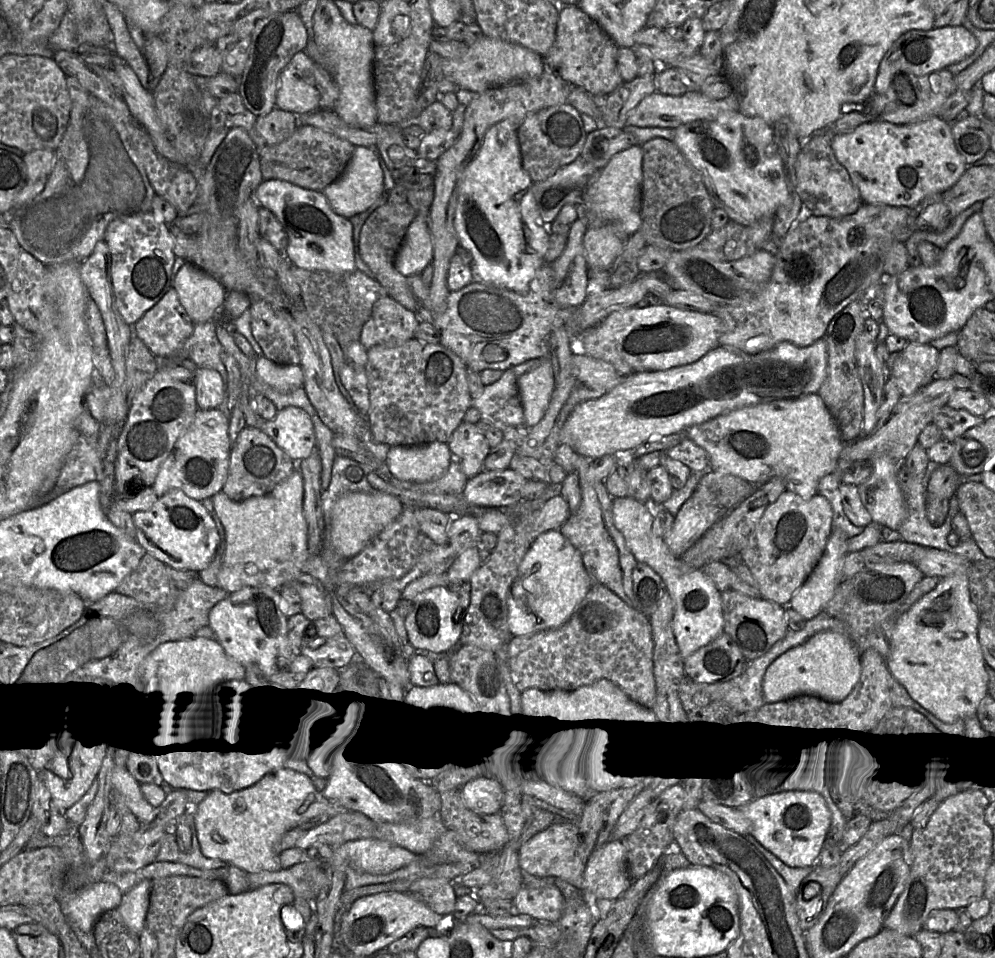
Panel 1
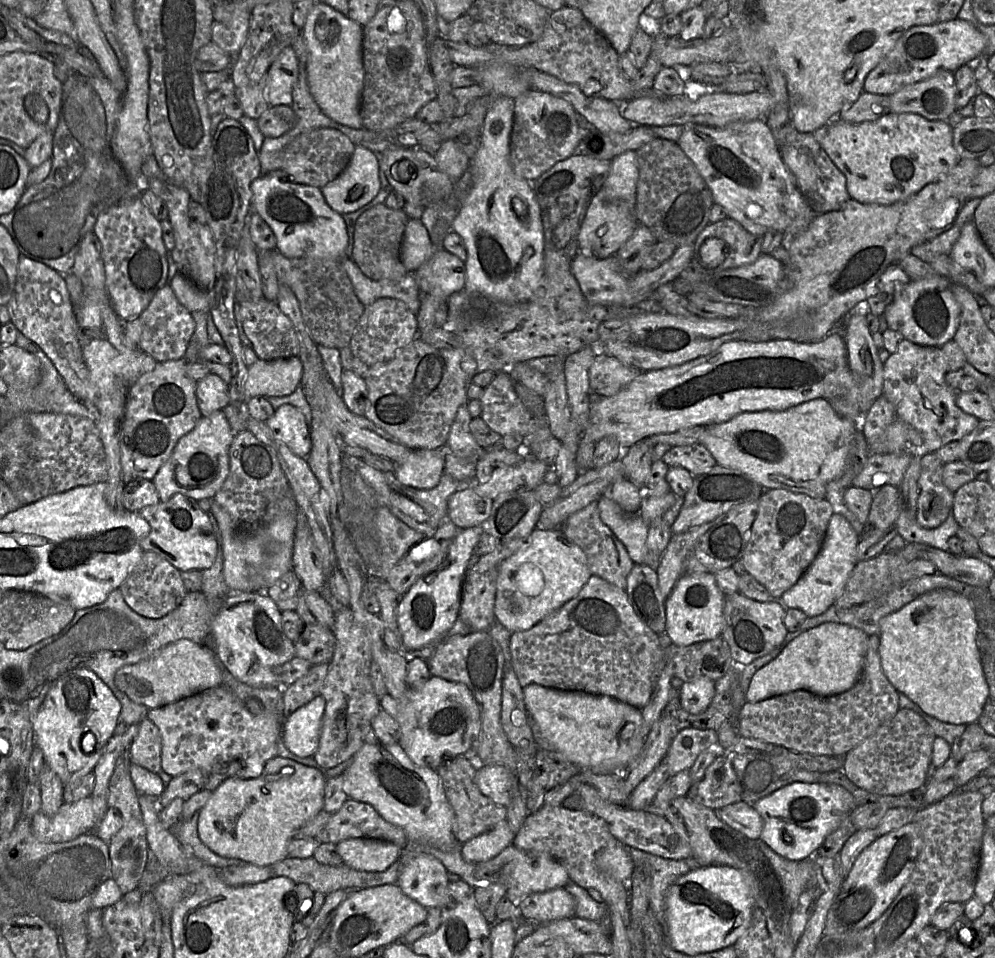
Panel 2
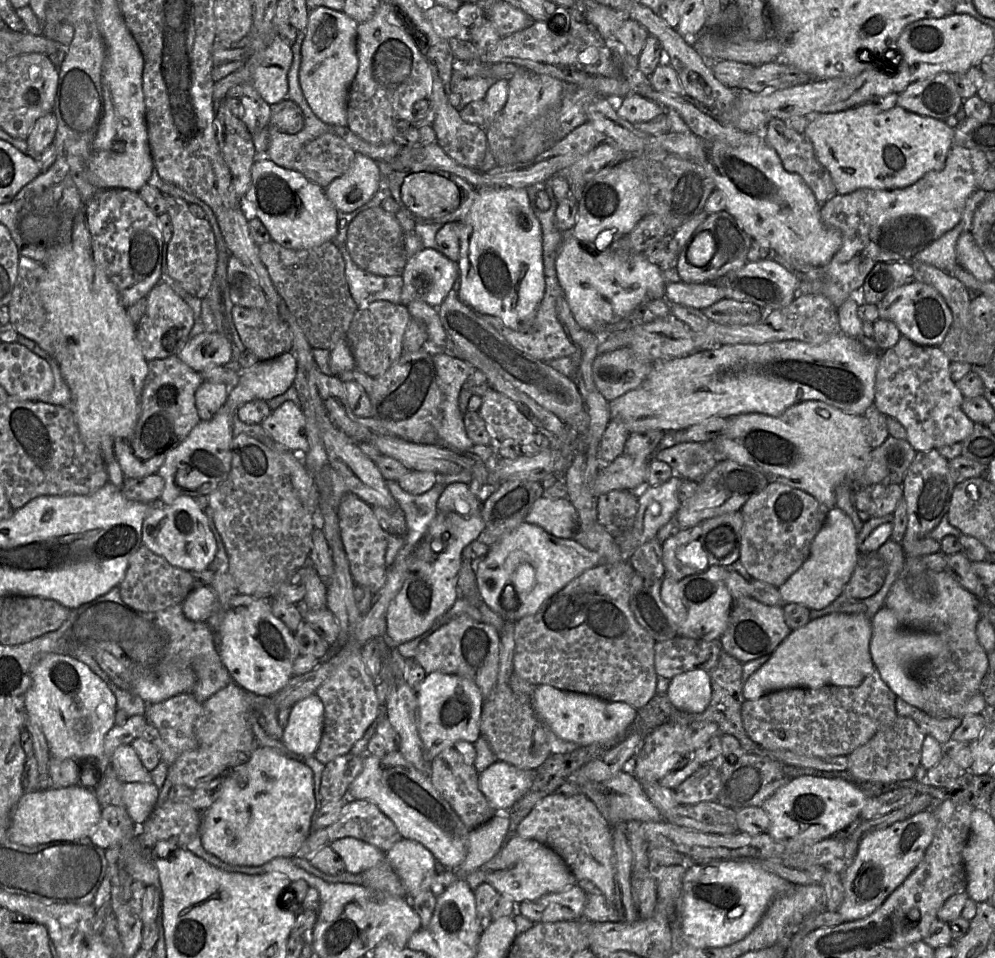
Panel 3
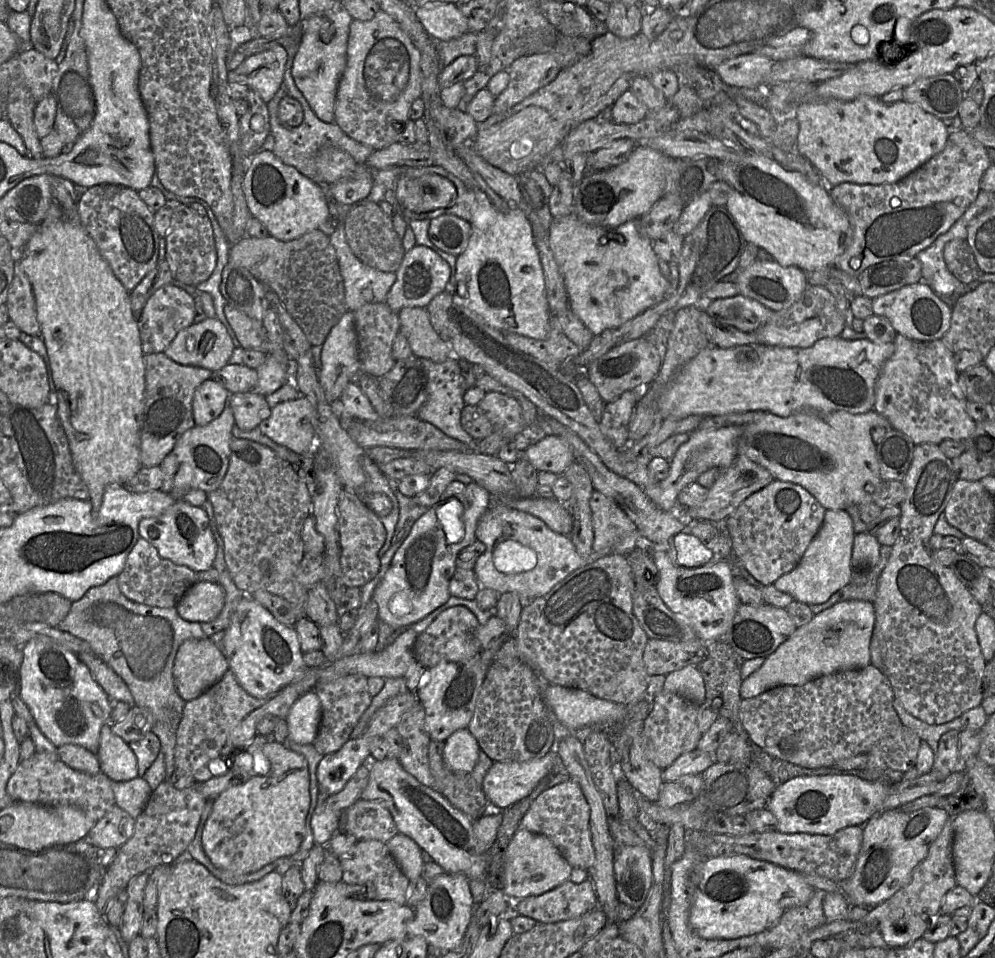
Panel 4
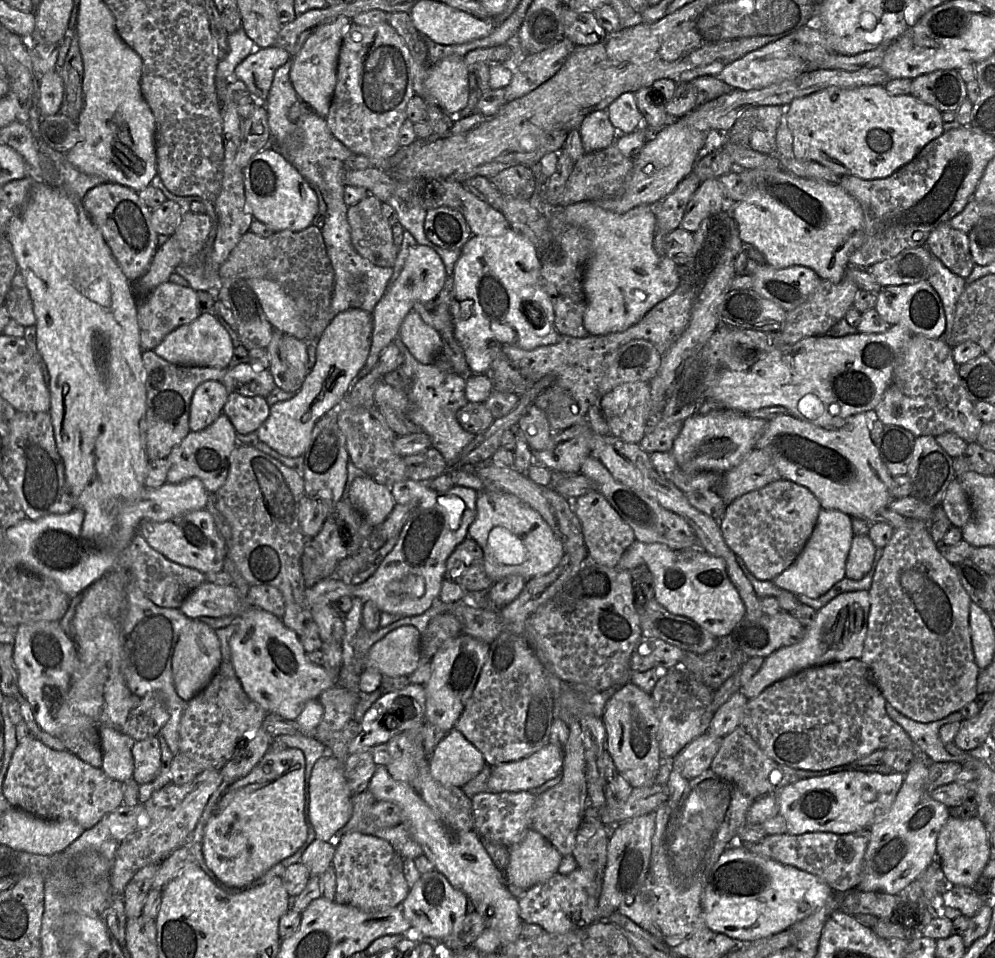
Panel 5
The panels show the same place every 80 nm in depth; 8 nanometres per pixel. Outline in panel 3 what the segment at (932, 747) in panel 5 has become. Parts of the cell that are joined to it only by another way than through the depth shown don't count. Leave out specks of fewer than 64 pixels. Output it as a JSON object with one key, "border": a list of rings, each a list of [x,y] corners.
{"border":[[[900,697],[896,698],[896,712],[899,716],[912,718],[926,736],[932,736],[943,746],[952,742],[952,734],[961,724],[961,718],[931,716]]]}

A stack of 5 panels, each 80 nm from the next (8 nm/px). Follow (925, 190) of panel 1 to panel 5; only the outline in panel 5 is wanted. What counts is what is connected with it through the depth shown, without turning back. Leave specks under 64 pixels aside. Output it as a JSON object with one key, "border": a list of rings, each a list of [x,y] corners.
{"border":[[[883,85],[830,87],[794,99],[785,110],[798,161],[815,162],[842,176],[872,180],[886,178],[910,162],[933,139],[944,133],[941,112],[913,95],[890,95]]]}

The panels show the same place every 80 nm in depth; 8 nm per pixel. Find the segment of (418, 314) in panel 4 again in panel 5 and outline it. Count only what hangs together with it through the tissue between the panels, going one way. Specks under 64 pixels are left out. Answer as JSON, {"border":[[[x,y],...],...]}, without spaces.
{"border":[[[413,310],[401,322],[398,335],[411,355],[423,364],[434,364],[444,351],[439,332]]]}

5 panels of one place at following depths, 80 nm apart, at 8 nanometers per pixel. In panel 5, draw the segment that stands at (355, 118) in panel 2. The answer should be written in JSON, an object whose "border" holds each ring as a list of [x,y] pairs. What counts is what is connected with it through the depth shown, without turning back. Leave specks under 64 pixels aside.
{"border":[[[339,15],[328,23],[319,26],[308,38],[301,50],[294,56],[290,70],[292,85],[305,102],[322,118],[329,113],[336,82],[339,54],[345,36],[345,31],[351,23],[351,19]]]}

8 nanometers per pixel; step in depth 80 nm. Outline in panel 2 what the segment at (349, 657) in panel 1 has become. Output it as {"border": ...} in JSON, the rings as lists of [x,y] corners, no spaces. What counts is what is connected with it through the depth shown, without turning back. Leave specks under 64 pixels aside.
{"border":[[[303,622],[295,655],[313,665],[330,663],[336,648],[336,637],[331,627]]]}

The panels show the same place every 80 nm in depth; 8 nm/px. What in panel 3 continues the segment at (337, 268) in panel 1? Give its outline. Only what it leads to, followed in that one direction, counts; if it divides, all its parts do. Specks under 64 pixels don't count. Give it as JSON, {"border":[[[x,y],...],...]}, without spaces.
{"border":[[[256,155],[251,184],[244,199],[267,228],[271,239],[286,248],[313,248],[333,242],[338,234],[338,211],[327,198],[325,189],[301,173],[280,167],[266,157]]]}

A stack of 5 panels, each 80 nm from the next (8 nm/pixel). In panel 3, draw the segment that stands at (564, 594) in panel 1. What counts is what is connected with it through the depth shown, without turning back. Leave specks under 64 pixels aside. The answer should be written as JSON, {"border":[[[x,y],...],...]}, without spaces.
{"border":[[[525,521],[489,546],[488,553],[478,561],[474,573],[482,601],[505,621],[517,623],[523,617],[535,614],[548,598],[587,569],[600,565],[600,562],[598,553],[572,538],[556,537],[542,527]]]}

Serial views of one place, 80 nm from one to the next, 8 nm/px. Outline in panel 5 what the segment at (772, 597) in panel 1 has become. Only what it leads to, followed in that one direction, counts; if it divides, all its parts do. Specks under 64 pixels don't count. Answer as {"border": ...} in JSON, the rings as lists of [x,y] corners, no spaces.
{"border":[[[781,478],[727,505],[719,525],[725,542],[743,560],[747,569],[759,580],[772,581],[795,562],[816,525],[821,508],[820,502],[808,488]]]}

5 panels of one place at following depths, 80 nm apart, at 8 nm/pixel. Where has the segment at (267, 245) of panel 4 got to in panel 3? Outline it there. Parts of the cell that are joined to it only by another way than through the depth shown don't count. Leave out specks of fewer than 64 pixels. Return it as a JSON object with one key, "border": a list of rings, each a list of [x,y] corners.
{"border":[[[270,240],[258,247],[273,285],[297,319],[310,345],[330,350],[345,338],[359,308],[350,293],[345,263],[335,243],[329,241],[313,248],[294,250]]]}

